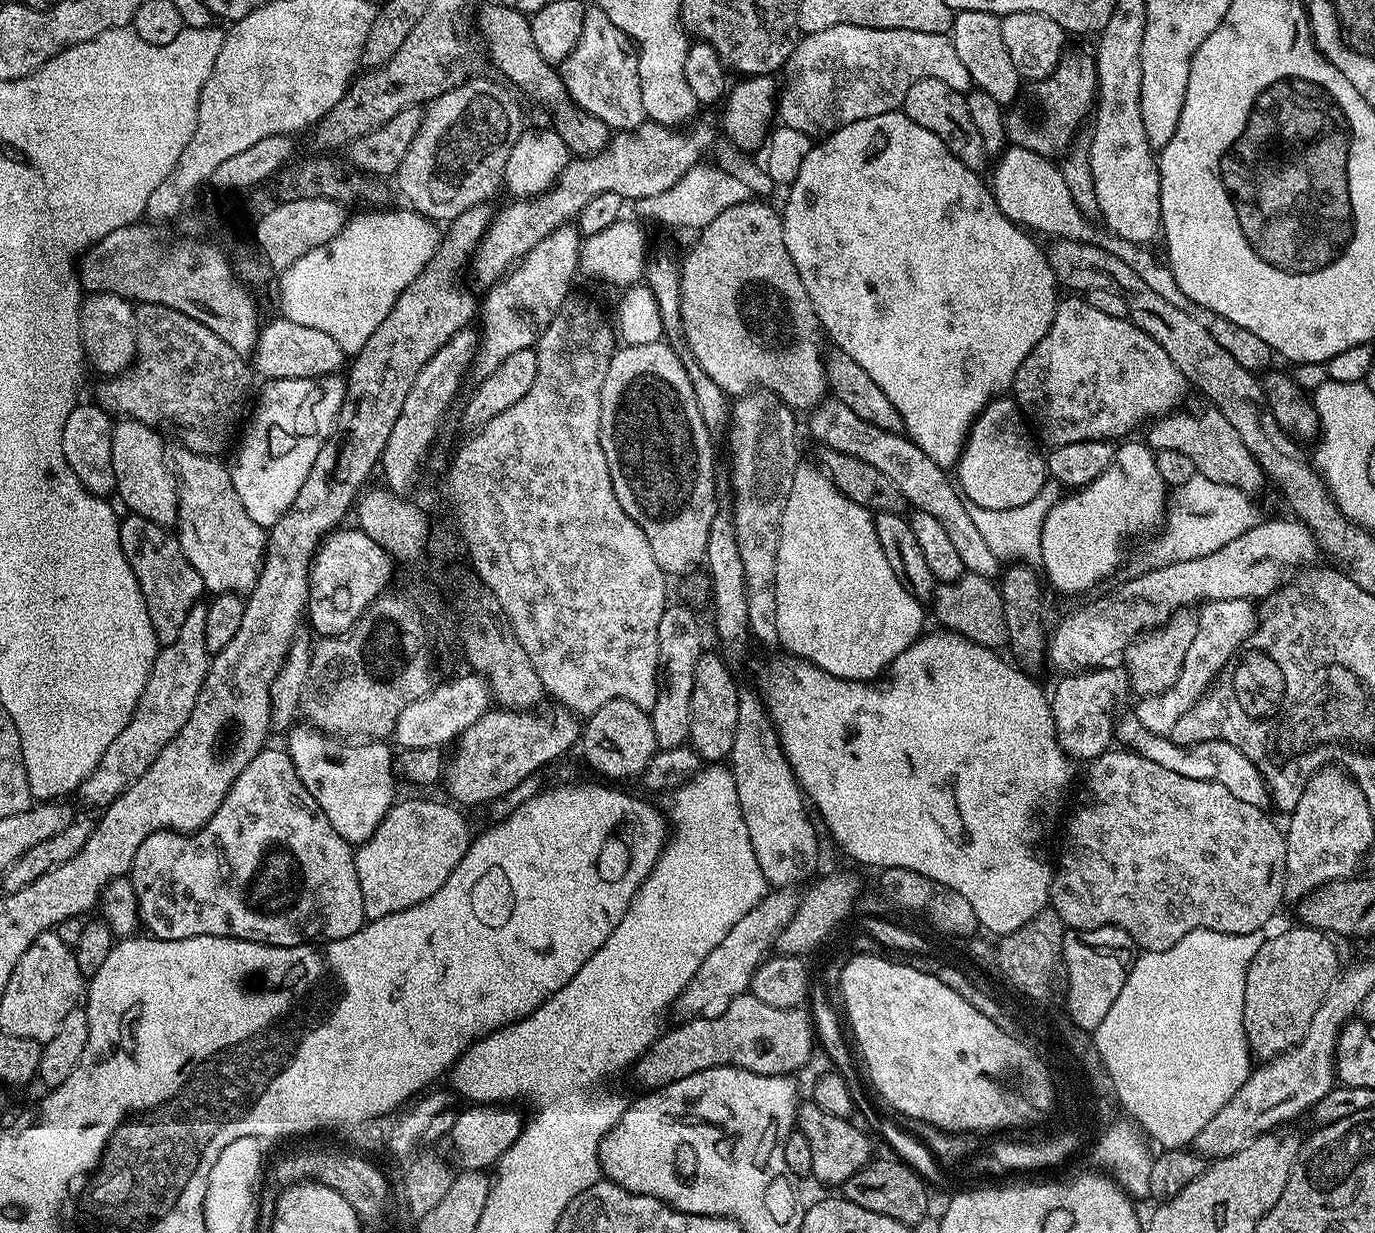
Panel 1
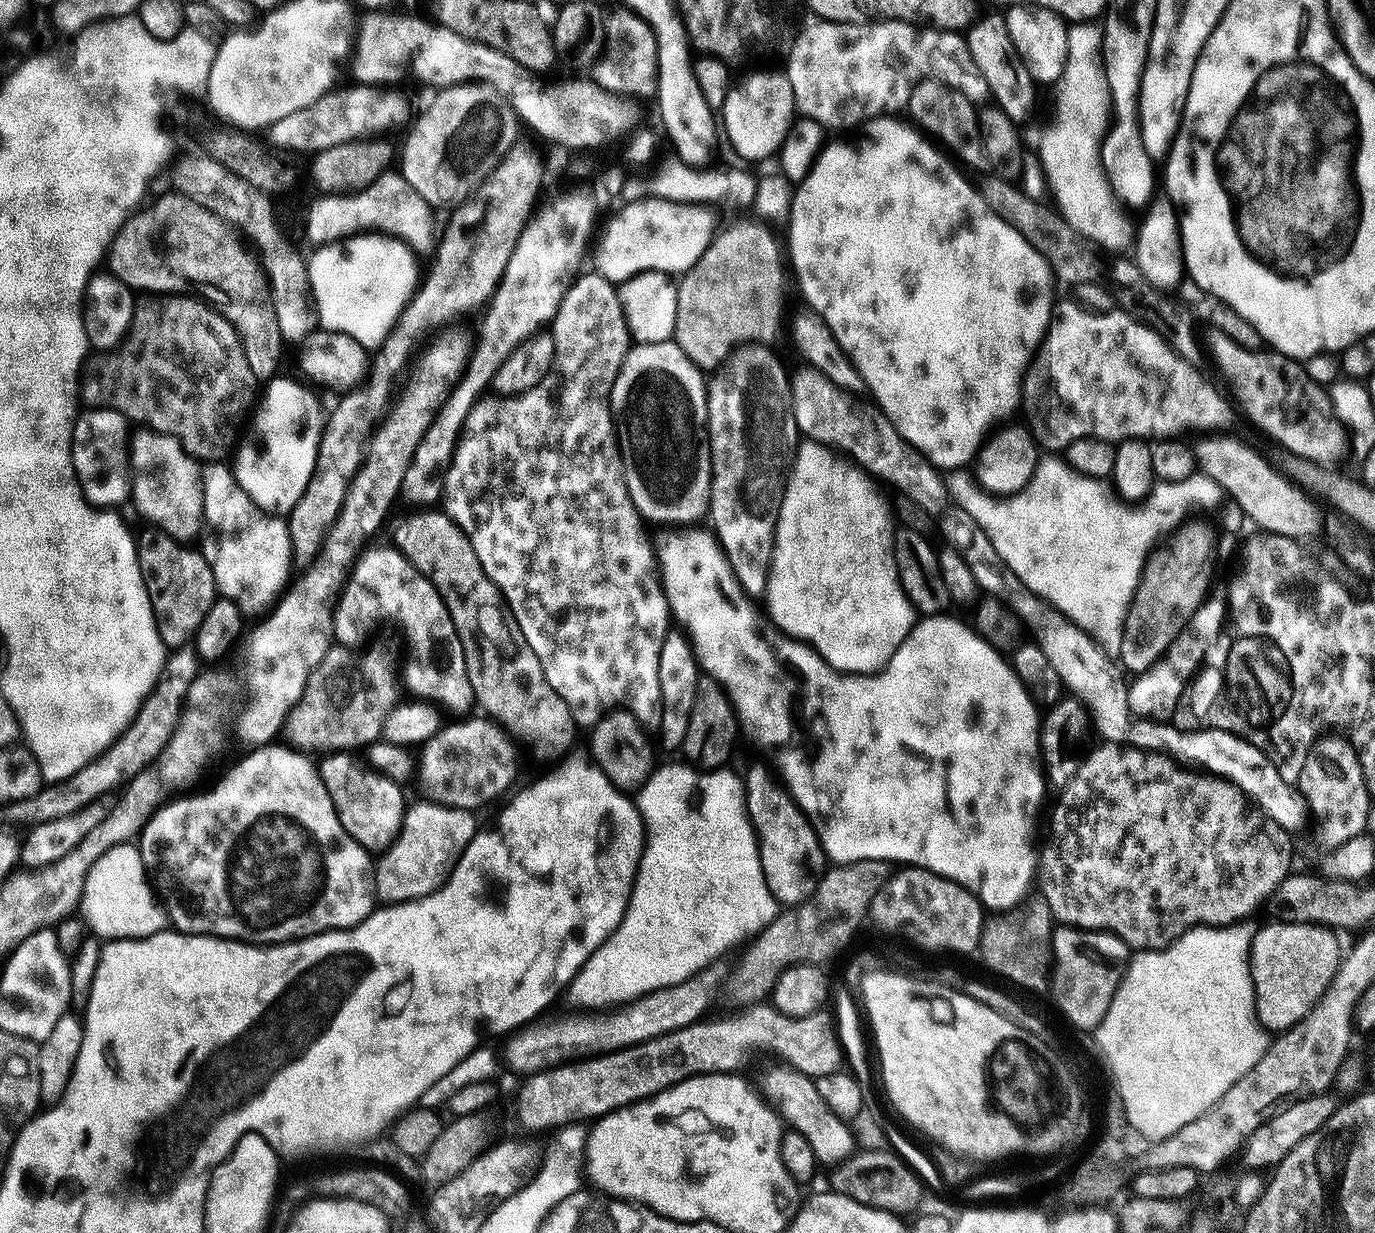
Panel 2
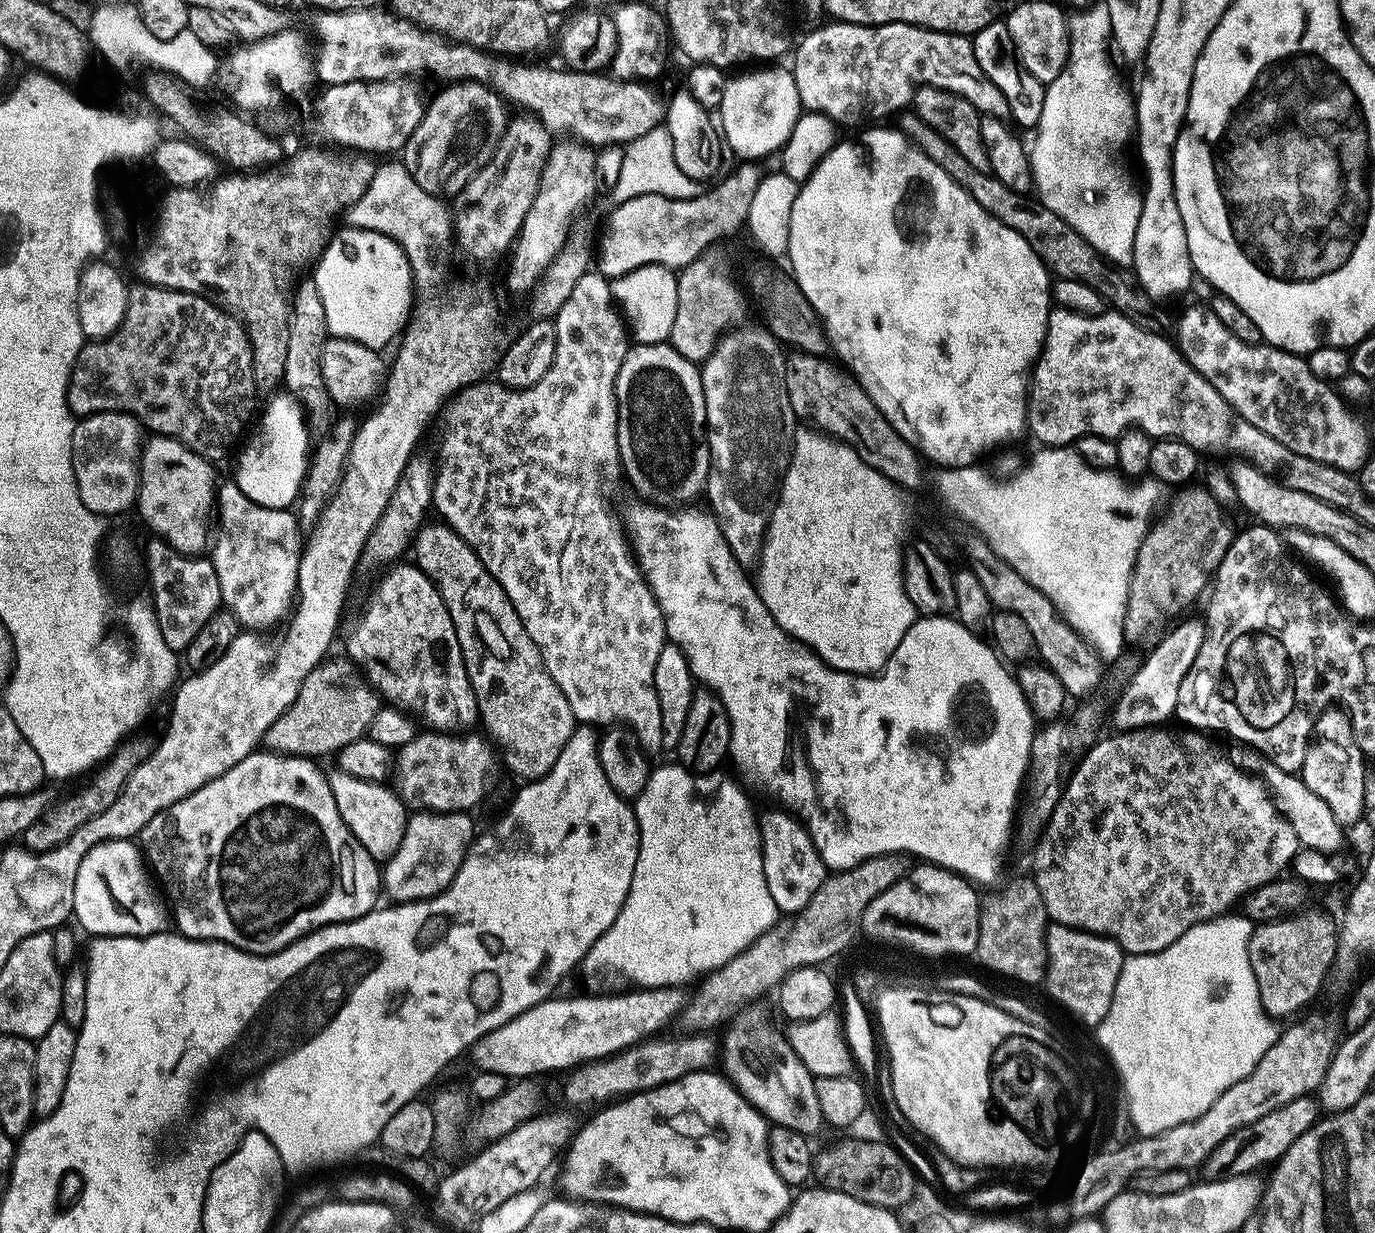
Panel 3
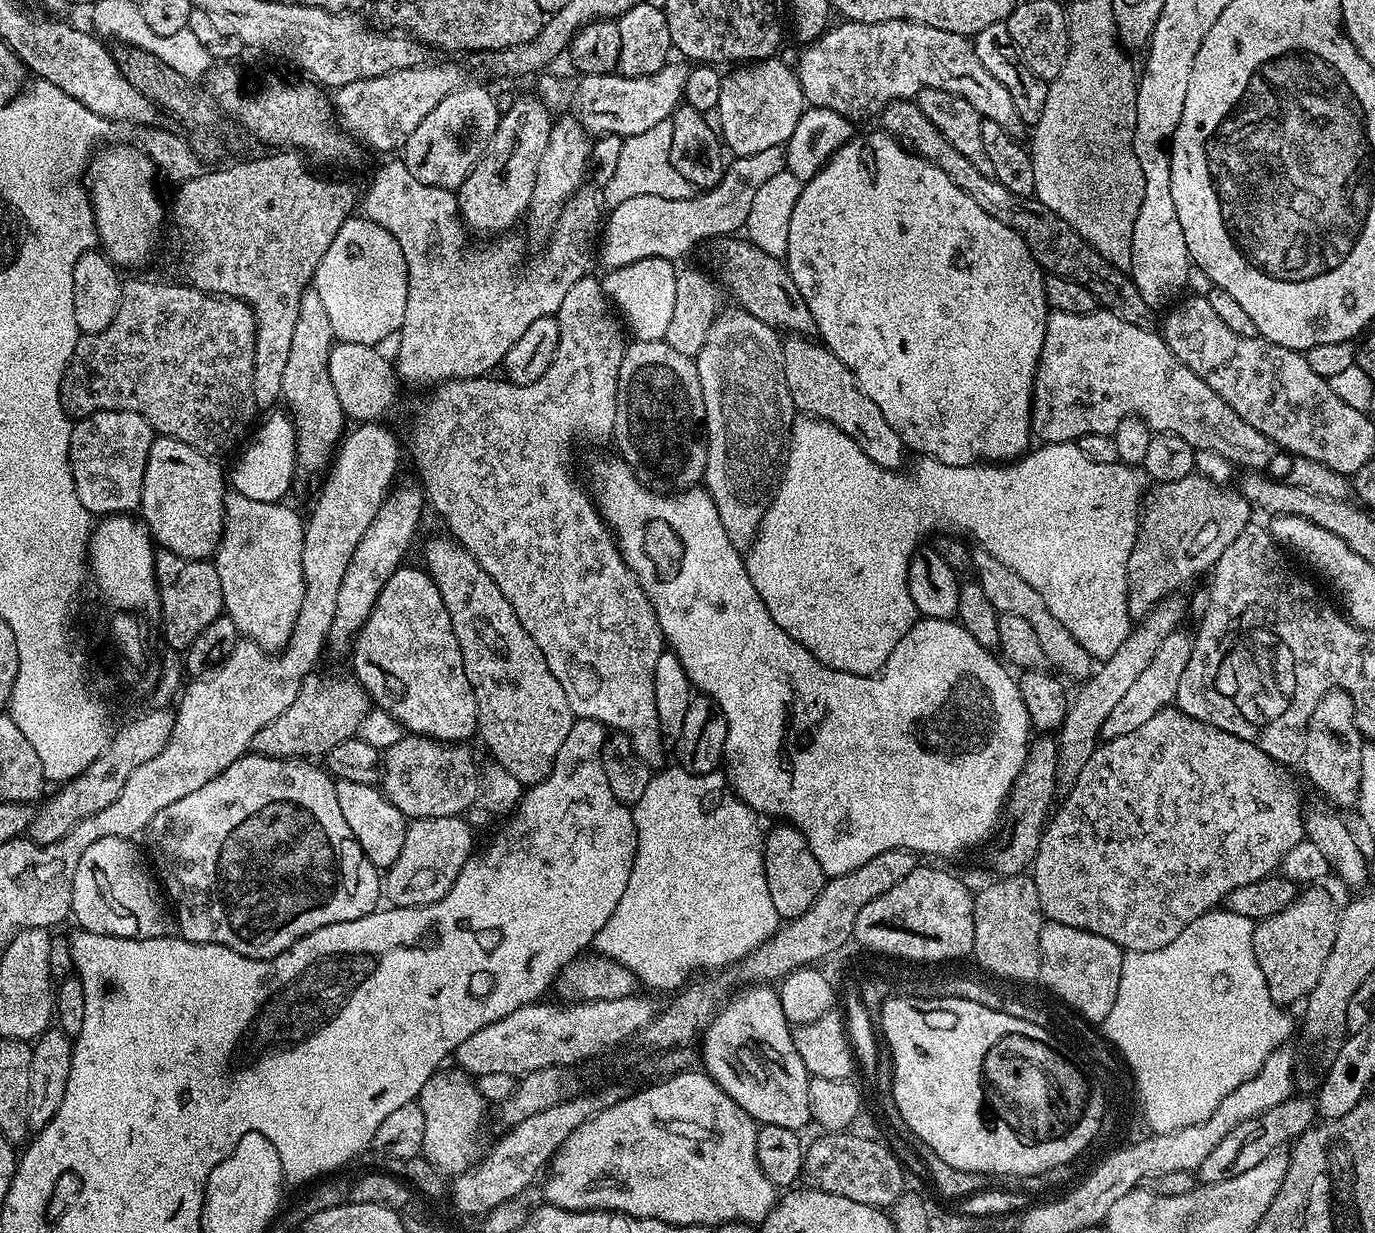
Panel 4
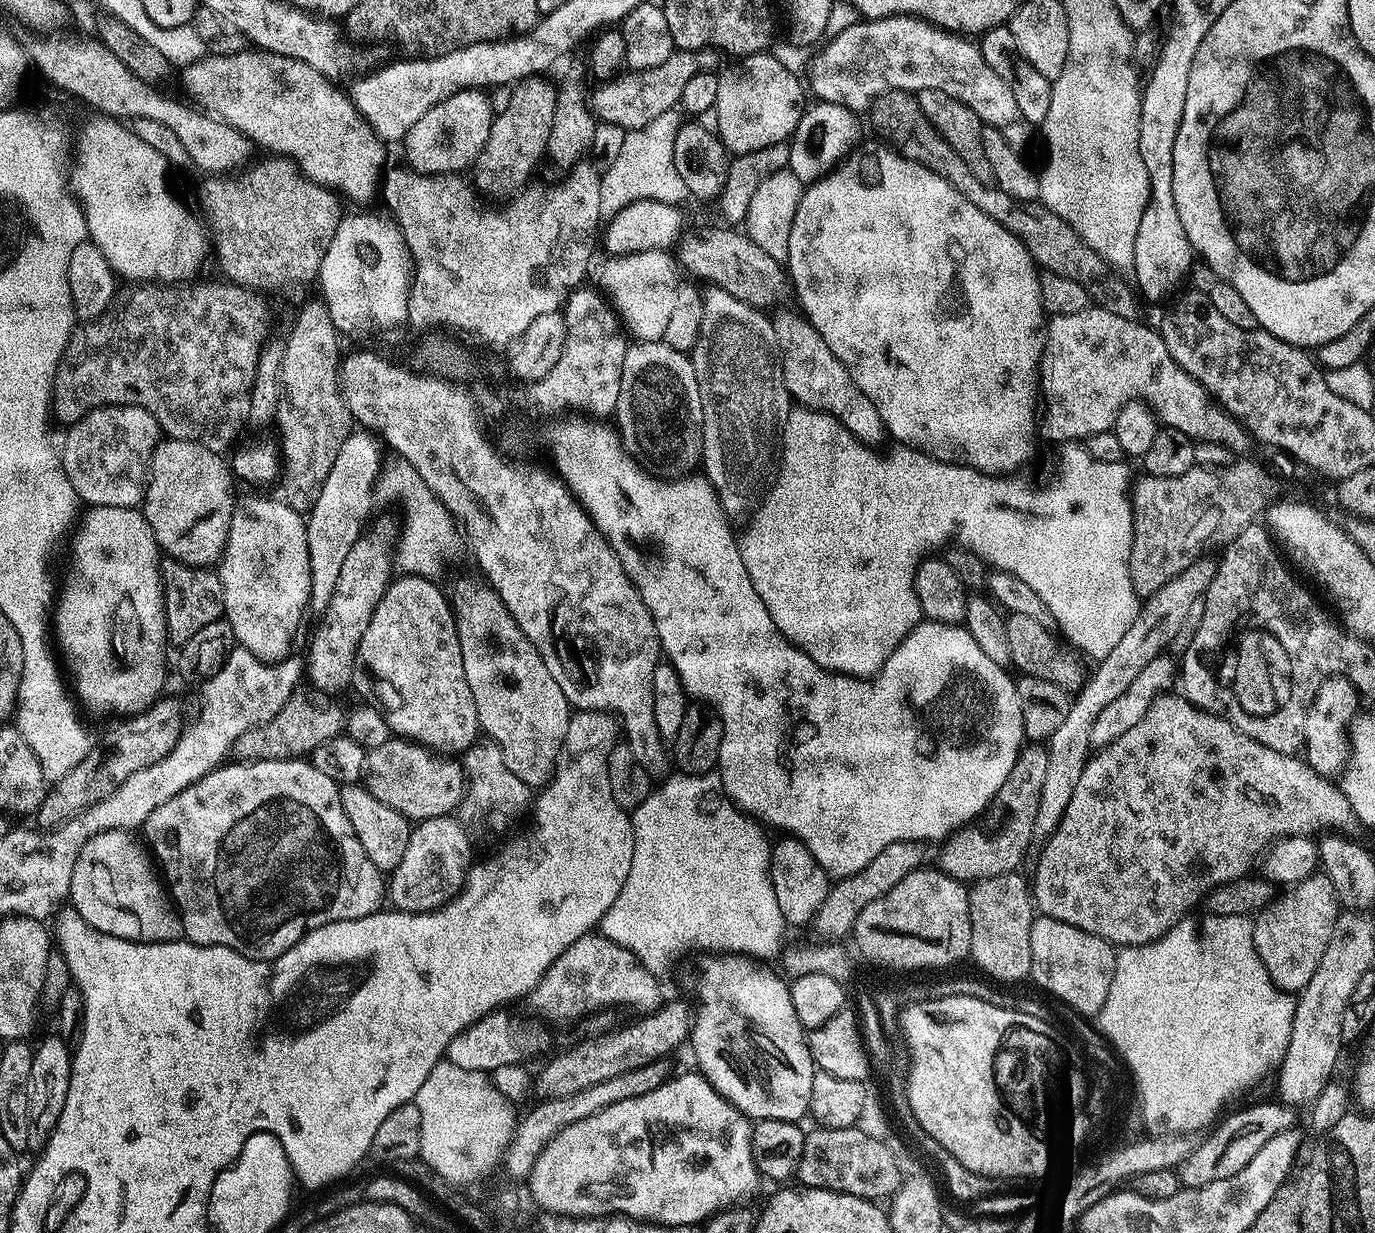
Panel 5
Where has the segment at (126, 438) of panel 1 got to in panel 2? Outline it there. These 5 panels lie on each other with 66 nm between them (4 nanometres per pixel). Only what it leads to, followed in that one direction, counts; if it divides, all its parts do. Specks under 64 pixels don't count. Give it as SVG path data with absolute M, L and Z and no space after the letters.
M146 427L131 433L128 459L131 503L136 503L153 529L181 542L192 542L202 529L201 465L185 452L180 441Z

